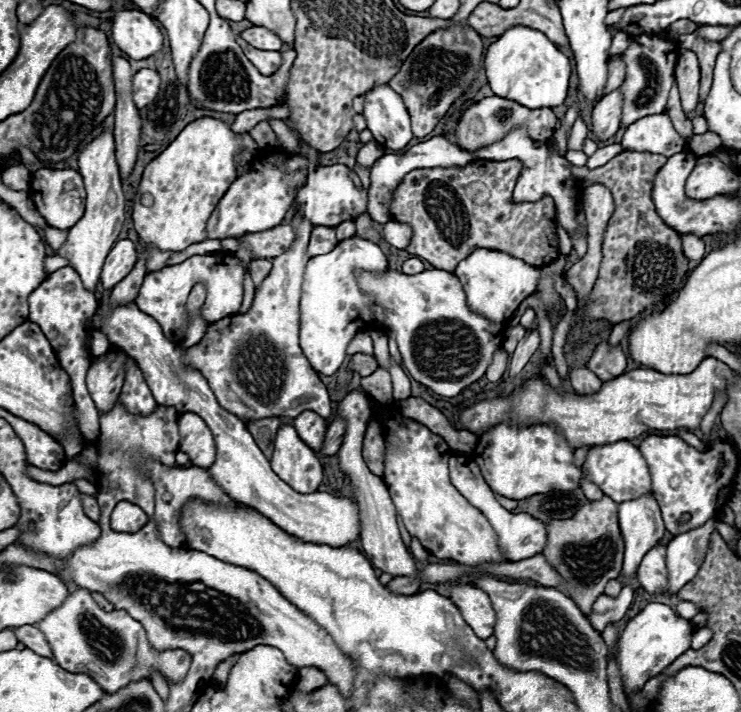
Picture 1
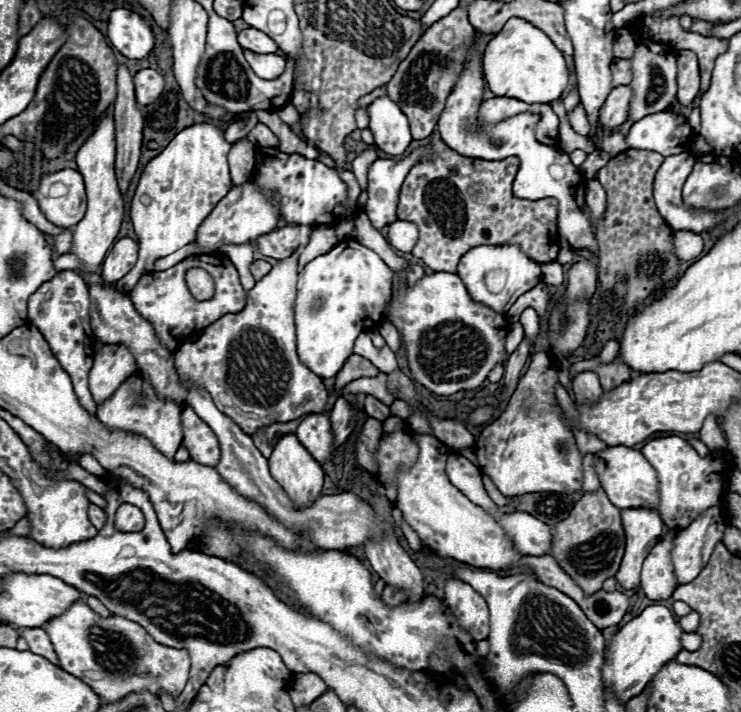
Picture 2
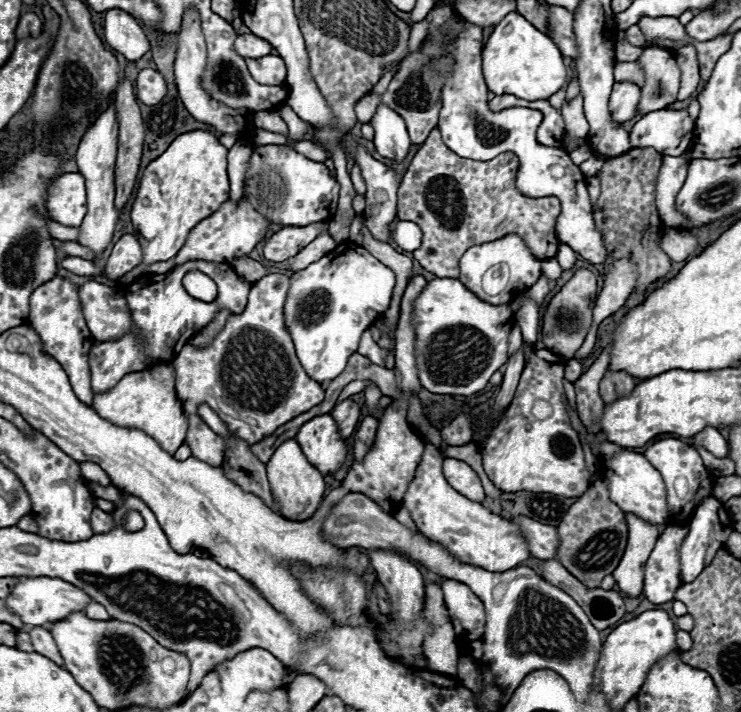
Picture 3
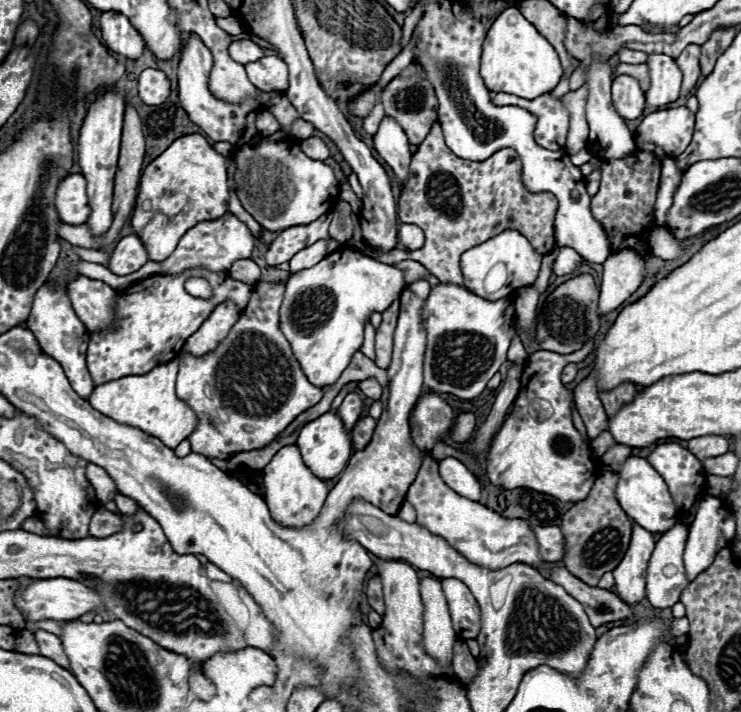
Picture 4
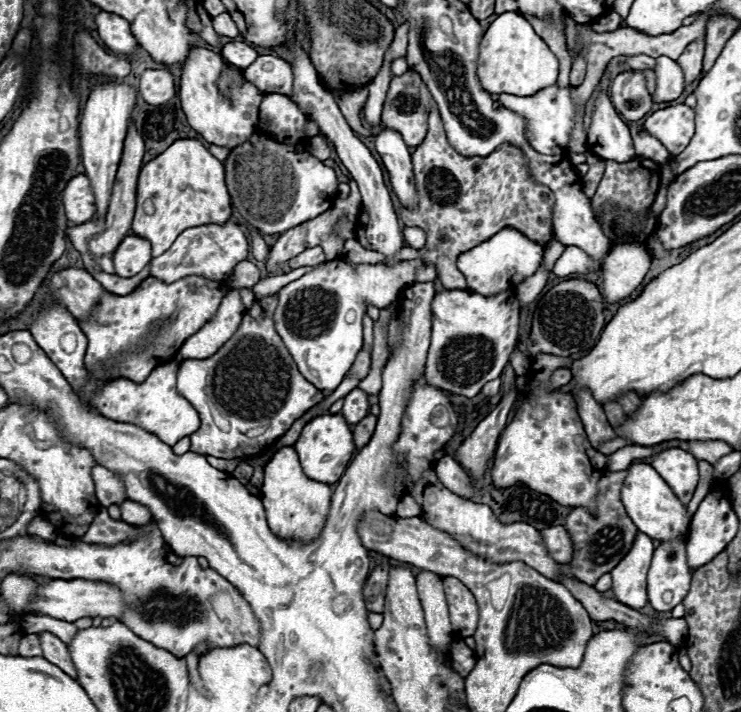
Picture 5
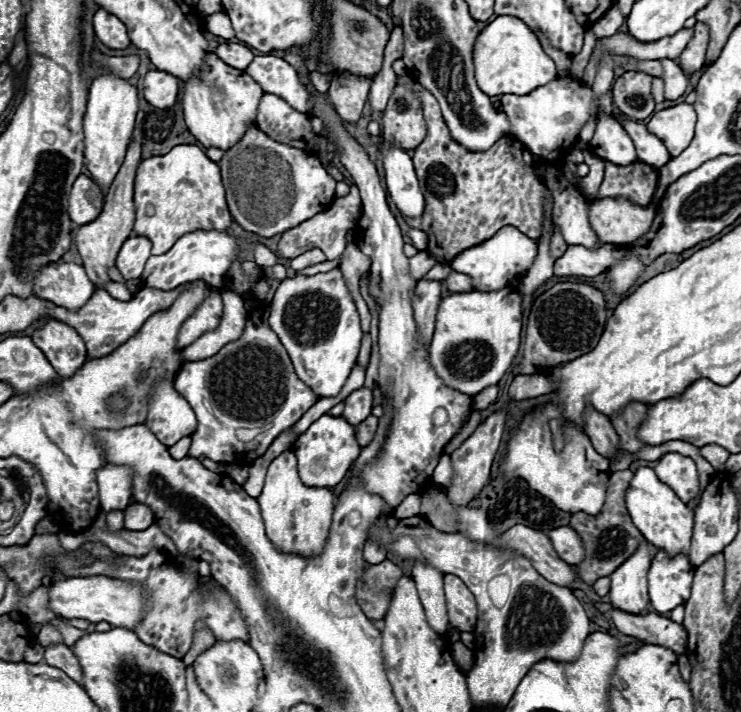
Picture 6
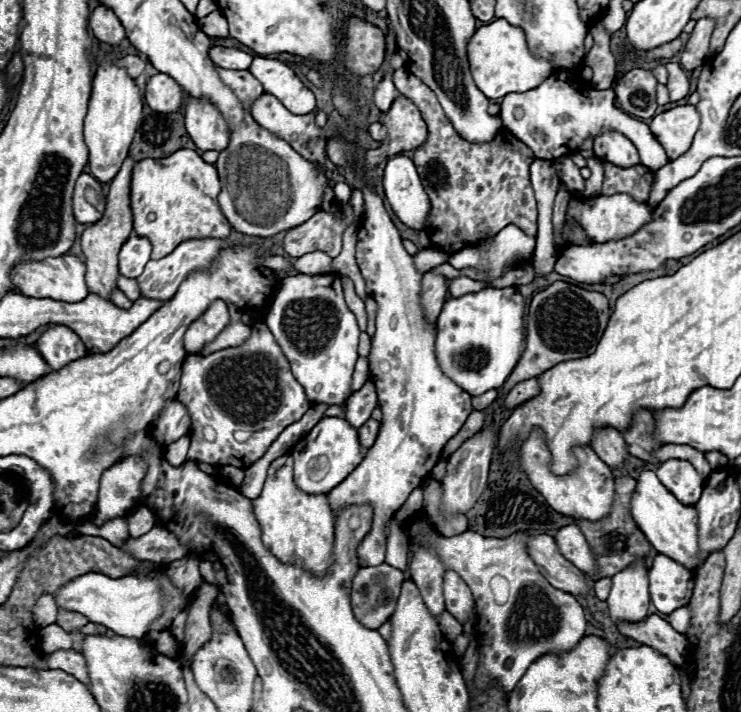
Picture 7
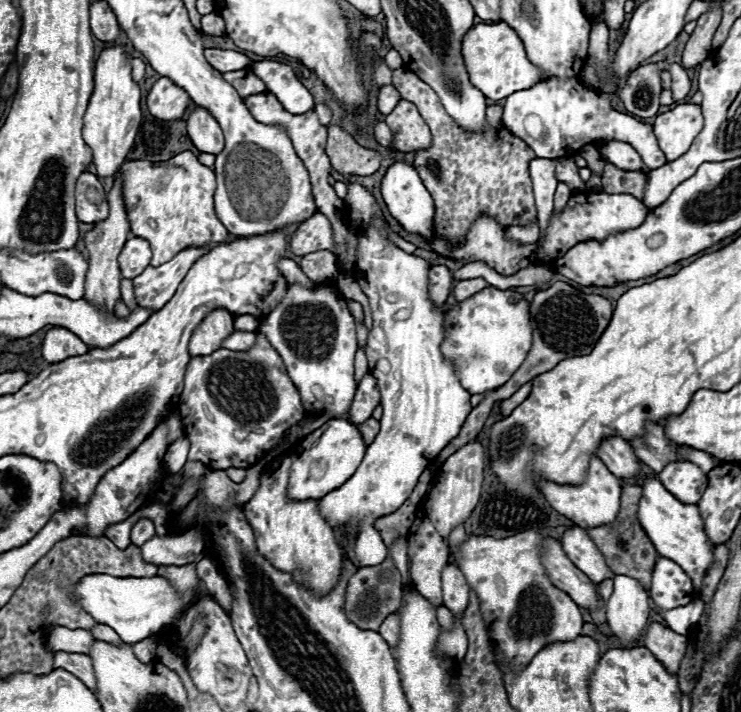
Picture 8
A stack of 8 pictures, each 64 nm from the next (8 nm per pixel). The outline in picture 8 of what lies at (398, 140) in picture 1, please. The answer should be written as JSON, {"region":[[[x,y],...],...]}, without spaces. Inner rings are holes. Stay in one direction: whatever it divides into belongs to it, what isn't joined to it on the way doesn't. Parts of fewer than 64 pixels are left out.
{"region":[[[396,160],[396,162],[386,170],[386,174],[384,174],[384,180],[382,180],[382,196],[384,196],[384,202],[388,204],[390,214],[404,226],[406,232],[432,238],[434,204],[432,204],[432,198],[430,198],[428,190],[424,188],[418,172],[414,170],[414,166],[410,166],[410,164],[404,162],[404,160]]]}

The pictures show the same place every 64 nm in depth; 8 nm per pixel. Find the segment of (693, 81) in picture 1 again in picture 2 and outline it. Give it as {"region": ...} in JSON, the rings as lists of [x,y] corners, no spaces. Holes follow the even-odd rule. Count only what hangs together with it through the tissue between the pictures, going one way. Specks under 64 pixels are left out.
{"region":[[[680,50],[678,54],[678,100],[682,106],[692,108],[694,98],[698,96],[700,72],[696,54],[690,50]]]}

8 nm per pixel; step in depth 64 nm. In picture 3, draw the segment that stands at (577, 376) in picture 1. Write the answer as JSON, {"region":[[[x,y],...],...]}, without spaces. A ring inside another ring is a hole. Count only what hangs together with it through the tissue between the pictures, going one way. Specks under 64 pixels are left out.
{"region":[[[608,344],[602,350],[602,354],[596,358],[596,362],[590,366],[590,370],[584,372],[574,382],[574,386],[576,386],[576,410],[578,410],[584,426],[592,434],[600,432],[600,428],[596,426],[596,420],[602,414],[604,402],[602,402],[602,398],[598,394],[598,382],[604,376],[608,364],[610,364],[610,350],[612,350],[612,344]]]}

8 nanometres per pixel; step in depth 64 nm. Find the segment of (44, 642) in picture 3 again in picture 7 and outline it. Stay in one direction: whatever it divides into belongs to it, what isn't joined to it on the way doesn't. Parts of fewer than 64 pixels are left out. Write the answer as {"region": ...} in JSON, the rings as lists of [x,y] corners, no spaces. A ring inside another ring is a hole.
{"region":[[[56,650],[52,654],[46,654],[46,660],[48,660],[48,666],[50,668],[64,670],[70,676],[78,678],[82,684],[88,686],[86,662],[84,662],[84,656],[80,652],[74,652],[74,650]]]}

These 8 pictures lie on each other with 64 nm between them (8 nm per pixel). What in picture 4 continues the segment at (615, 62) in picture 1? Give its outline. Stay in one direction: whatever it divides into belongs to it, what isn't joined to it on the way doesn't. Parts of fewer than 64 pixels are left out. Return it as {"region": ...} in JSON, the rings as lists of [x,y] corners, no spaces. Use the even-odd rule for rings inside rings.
{"region":[[[618,64],[616,66],[616,76],[632,76],[640,82],[640,88],[646,90],[650,86],[648,78],[648,66],[646,64]]]}

